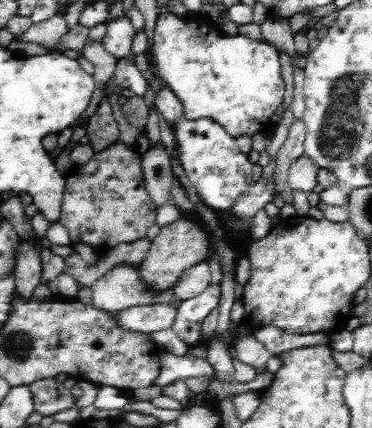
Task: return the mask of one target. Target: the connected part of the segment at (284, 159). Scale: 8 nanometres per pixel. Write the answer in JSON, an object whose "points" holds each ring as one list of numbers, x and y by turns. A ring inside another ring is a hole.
{"points":[[303,117,301,119,295,119,295,123,289,127,287,139,281,146,278,154,275,157,275,180,277,180,277,191,273,195,279,197,280,193,288,185,288,171,290,165,299,157,304,155,304,141,306,138,305,123,303,123]]}

